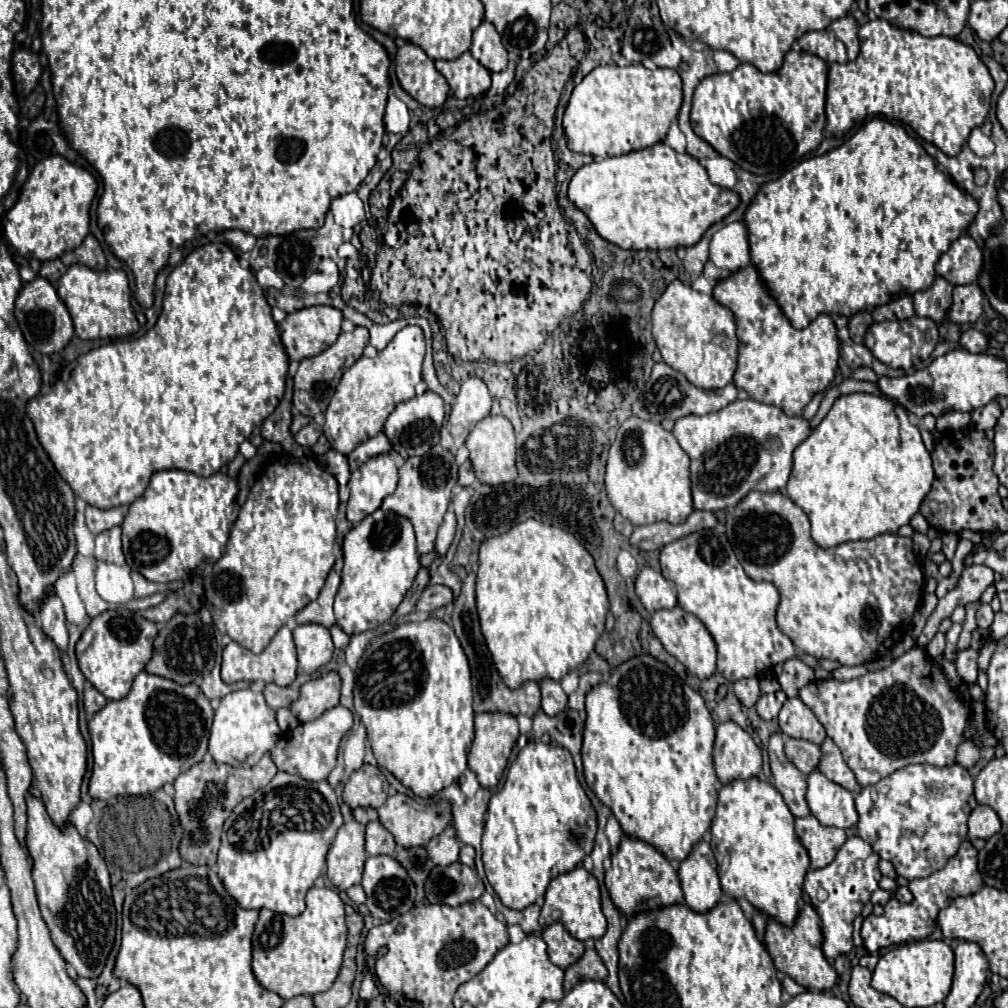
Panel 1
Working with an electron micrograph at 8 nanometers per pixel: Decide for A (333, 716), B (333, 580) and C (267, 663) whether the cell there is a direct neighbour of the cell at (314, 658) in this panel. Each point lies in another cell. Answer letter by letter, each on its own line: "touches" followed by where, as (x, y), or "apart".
A: apart
B: touches (312, 623)
C: touches (295, 649)

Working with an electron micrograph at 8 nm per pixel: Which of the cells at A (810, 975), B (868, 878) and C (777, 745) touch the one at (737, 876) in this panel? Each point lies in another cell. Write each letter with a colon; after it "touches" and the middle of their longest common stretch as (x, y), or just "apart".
A: touches (784, 923)
B: touches (803, 882)
C: touches (783, 799)

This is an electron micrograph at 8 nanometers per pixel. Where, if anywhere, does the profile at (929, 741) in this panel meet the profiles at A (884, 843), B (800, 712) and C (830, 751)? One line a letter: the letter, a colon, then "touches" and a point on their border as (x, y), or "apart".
A: touches (904, 767)
B: touches (814, 714)
C: touches (845, 761)

